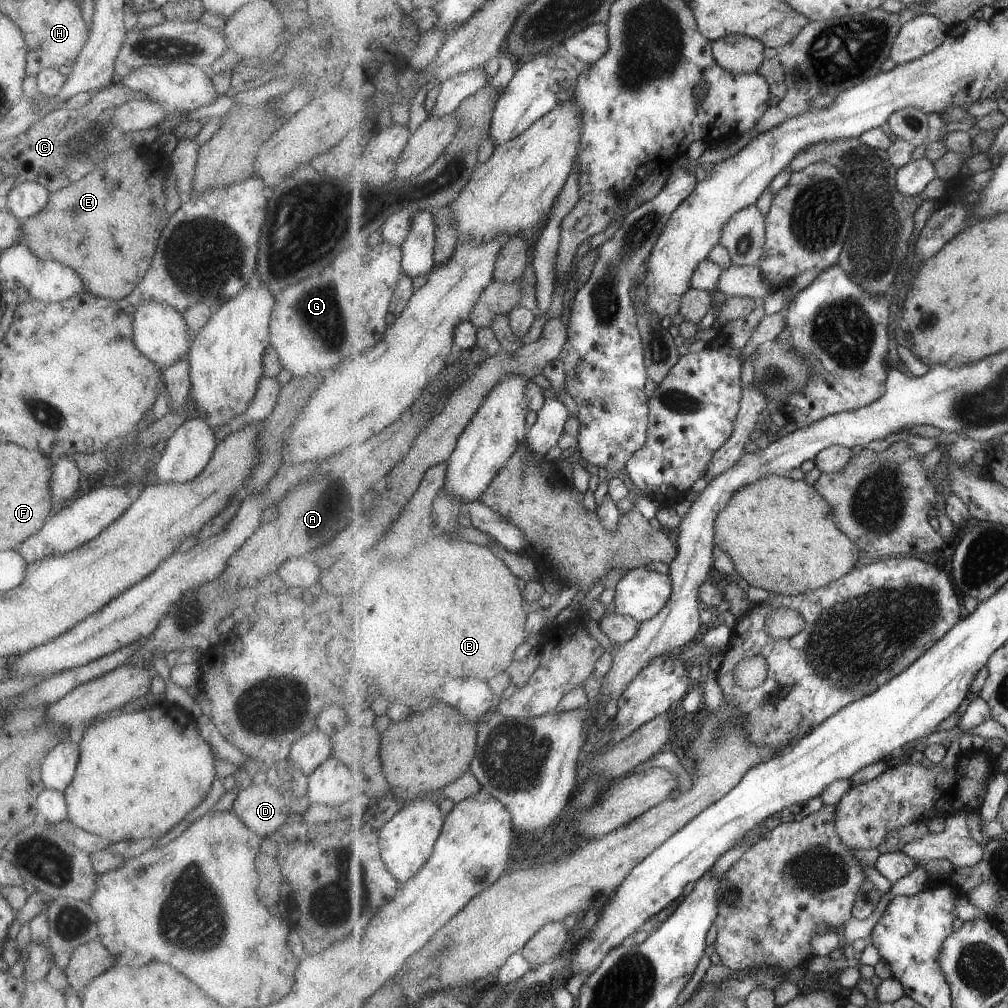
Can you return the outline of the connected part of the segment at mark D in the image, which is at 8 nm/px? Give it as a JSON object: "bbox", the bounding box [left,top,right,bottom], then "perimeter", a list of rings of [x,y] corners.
{"bbox":[232,782,311,839],"perimeter":[[[264,782],[238,791],[232,810],[248,828],[264,839],[275,833],[288,820],[290,813],[302,815],[311,803],[307,795],[290,803]]]}

